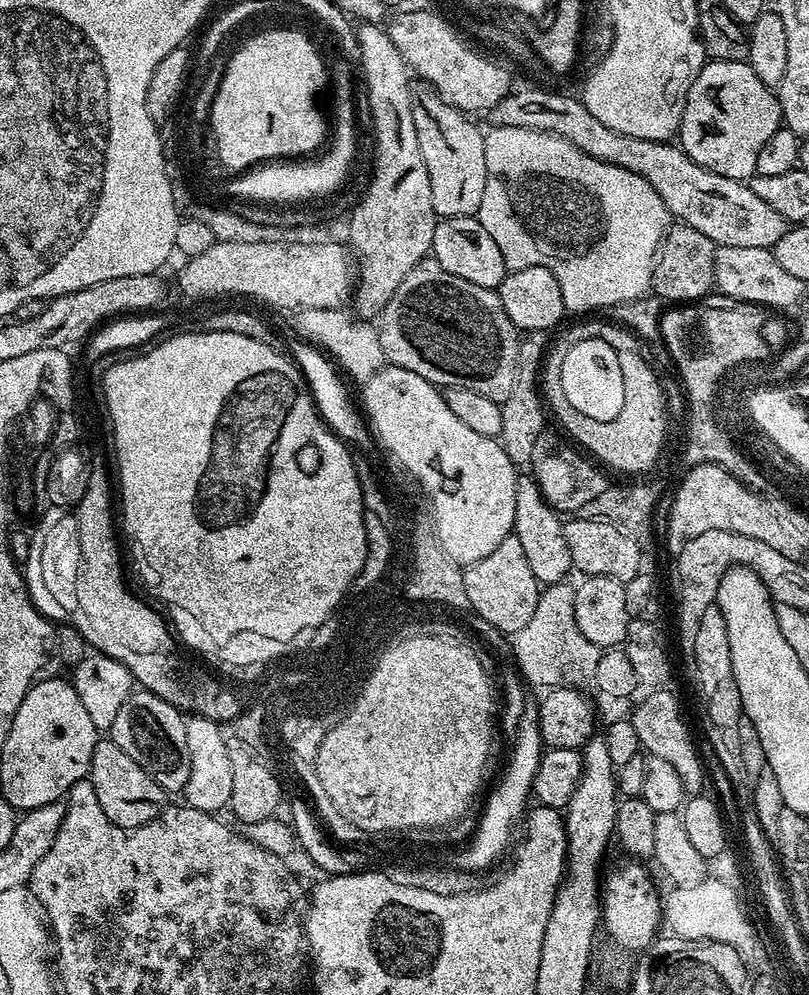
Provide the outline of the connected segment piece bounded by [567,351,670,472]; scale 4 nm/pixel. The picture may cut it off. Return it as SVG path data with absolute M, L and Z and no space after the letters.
M639 351L623 353L622 356L624 365L622 414L618 414L616 420L596 424L596 428L572 428L567 434L585 453L591 454L601 465L609 464L620 472L644 472L647 468L654 467L656 459L662 456L660 439L666 435L667 426L670 423L670 417L668 417L670 409L665 400L666 388L660 385L655 370L641 356Z

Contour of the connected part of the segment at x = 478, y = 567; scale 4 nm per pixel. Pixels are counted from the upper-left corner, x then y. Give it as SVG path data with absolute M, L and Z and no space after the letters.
M514 534L502 538L498 547L491 554L486 554L486 558L467 565L464 581L468 608L476 611L490 627L505 634L522 630L522 626L530 622L542 591L542 586L534 578L534 570L530 570L522 542L518 542Z

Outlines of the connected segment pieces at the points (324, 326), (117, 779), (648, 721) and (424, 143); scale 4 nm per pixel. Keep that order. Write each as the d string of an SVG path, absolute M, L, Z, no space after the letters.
M308 308L297 313L302 333L313 345L326 351L337 363L339 369L349 378L364 385L385 365L379 329L369 321L356 323L338 308Z
M111 738L97 739L92 755L90 779L94 786L94 794L98 794L98 802L110 822L123 828L137 828L154 818L158 818L166 807L166 793L126 750L118 747Z
M652 690L647 693L648 697L630 713L630 719L634 730L638 730L643 751L648 756L657 756L670 762L682 778L682 786L685 793L696 794L704 782L706 784L706 769L701 763L697 741L692 741L692 732L688 729L688 724L684 721L684 716L680 713L680 704L676 701L676 696L669 690Z
M429 94L421 104L420 101L413 103L412 113L422 162L426 162L426 174L430 174L431 197L437 217L476 216L488 181L485 133L476 129L471 115L452 108L435 94Z

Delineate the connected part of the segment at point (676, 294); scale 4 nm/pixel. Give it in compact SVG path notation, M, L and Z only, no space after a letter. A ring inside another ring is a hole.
M677 223L664 233L650 268L651 291L664 302L701 301L714 288L714 258L717 245L706 234L698 234L690 226ZM672 300L672 301L668 301Z

